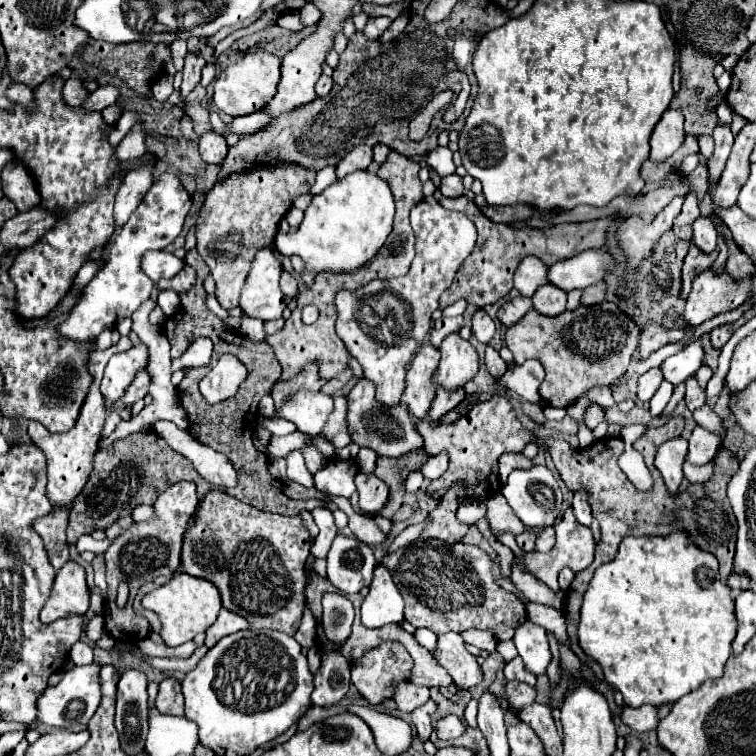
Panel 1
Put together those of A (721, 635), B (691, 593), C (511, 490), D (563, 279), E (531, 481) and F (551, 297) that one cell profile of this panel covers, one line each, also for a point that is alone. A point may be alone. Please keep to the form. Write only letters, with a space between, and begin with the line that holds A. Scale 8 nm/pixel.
A B
C E
D
F

